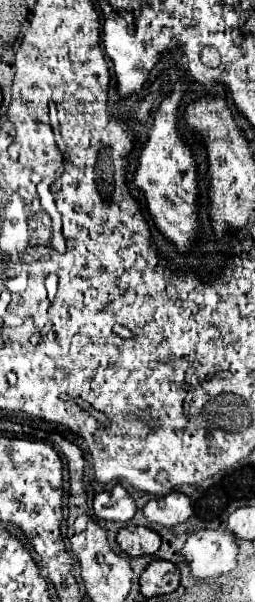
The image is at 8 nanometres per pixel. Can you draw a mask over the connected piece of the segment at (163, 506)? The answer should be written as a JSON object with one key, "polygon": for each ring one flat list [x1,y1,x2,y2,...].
{"polygon":[[177,491,169,493,165,497,151,499,143,511,151,523,159,523,159,525,167,525,167,527,185,523,193,515,189,497,183,493,177,493]]}

